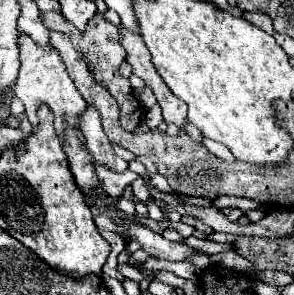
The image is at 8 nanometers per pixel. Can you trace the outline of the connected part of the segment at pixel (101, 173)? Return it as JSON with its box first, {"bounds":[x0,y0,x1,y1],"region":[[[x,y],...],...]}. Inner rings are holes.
{"bounds":[92,159,138,197],"region":[[[92,159],[92,165],[94,165],[96,177],[98,177],[98,185],[100,185],[100,189],[102,189],[108,197],[122,197],[124,189],[126,189],[134,179],[138,179],[138,173],[132,173],[132,171],[112,173],[110,169],[102,167],[102,163],[98,163],[96,159]]]}

